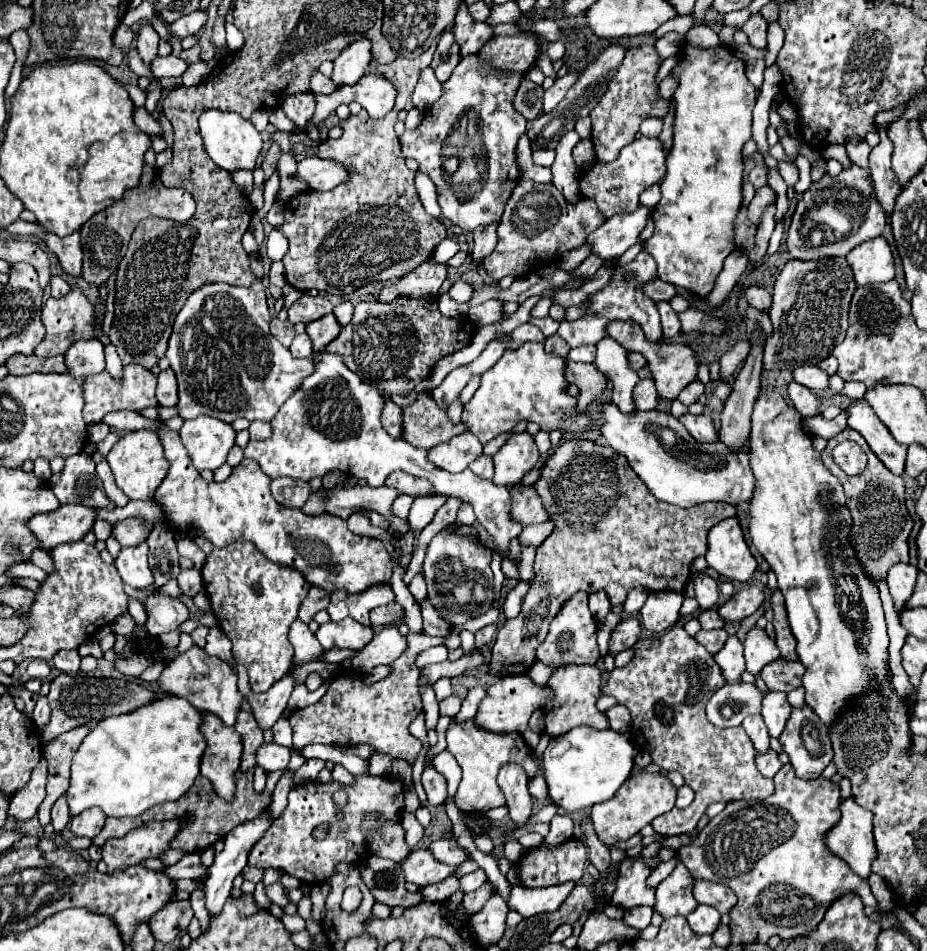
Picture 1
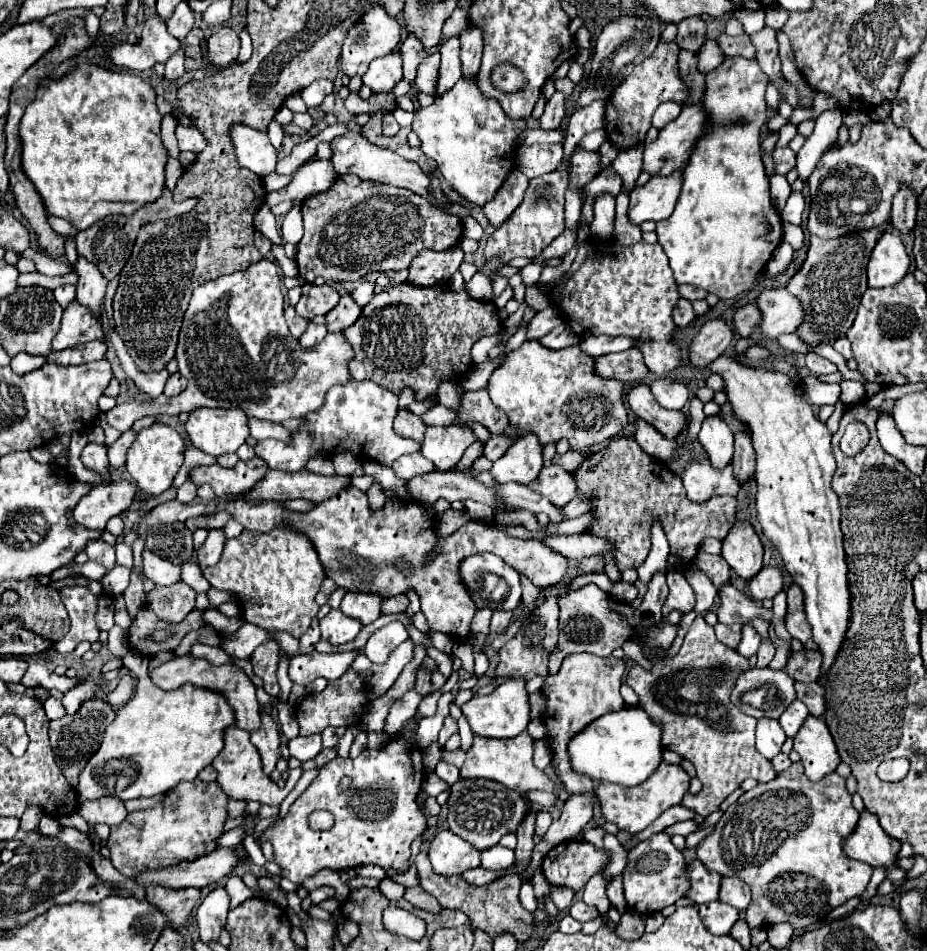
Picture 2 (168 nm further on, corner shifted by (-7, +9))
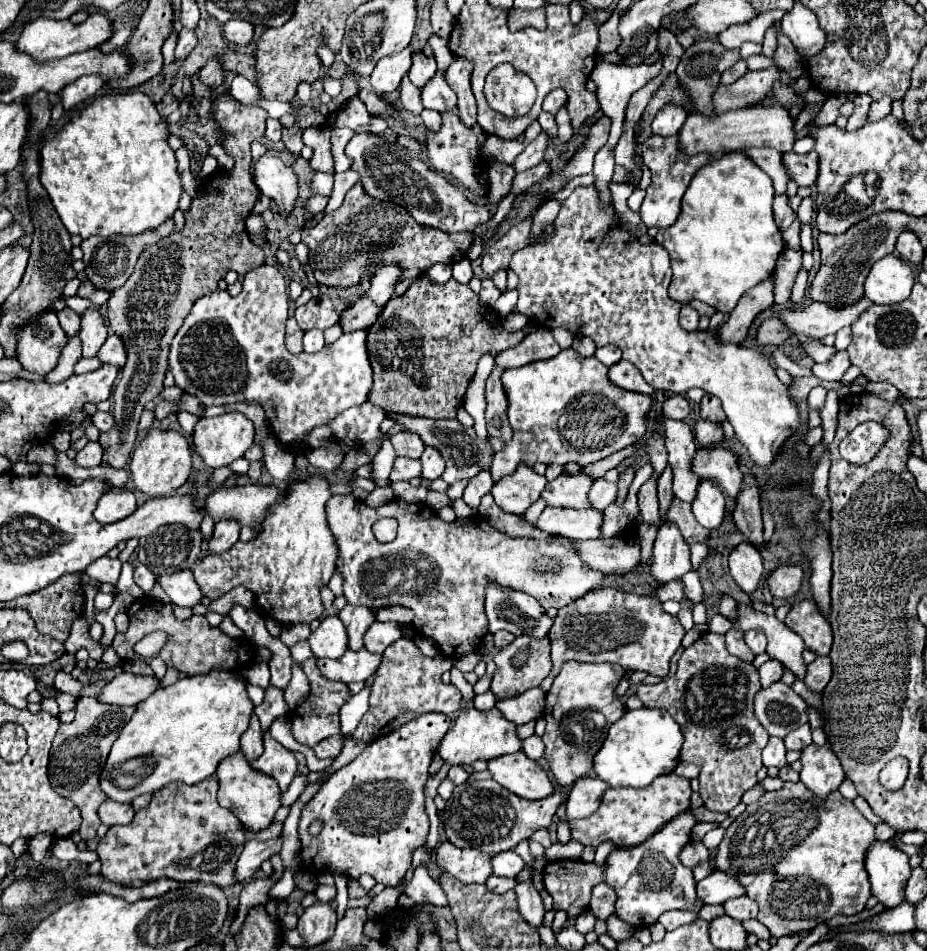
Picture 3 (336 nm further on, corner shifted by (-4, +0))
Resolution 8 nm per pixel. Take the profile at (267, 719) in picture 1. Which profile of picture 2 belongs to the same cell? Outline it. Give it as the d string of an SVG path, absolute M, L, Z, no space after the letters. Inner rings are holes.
M359 649L347 653L319 653L311 651L307 655L297 655L291 659L289 677L293 683L309 685L317 677L325 679L339 679L355 661Z

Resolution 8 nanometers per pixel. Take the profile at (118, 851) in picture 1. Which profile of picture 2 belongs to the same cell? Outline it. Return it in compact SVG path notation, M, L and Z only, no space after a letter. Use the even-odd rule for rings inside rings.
M195 779L191 783L179 783L173 791L165 793L157 807L133 811L123 823L111 829L107 847L113 867L125 877L137 877L145 869L171 867L207 855L217 849L217 839L225 833L227 799L215 781L205 783Z

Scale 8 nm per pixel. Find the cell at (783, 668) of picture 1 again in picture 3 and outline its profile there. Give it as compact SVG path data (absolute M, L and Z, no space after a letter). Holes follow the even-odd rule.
M816 656L816 660L806 666L804 684L812 692L822 692L822 688L830 680L830 672L832 672L832 668L830 668L830 656Z

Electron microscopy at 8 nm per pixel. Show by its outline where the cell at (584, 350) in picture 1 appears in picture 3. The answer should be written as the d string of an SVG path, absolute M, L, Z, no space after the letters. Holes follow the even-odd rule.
M602 346L602 348L596 348L594 356L596 356L604 366L612 366L612 364L616 364L616 346Z

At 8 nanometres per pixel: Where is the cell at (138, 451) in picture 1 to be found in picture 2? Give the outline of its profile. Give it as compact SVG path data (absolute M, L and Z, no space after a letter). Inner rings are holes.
M155 423L149 429L141 429L137 433L137 439L127 451L127 471L133 477L133 481L139 485L143 493L149 495L161 495L165 489L171 487L179 467L183 465L183 451L185 451L185 441L181 433L169 425Z

